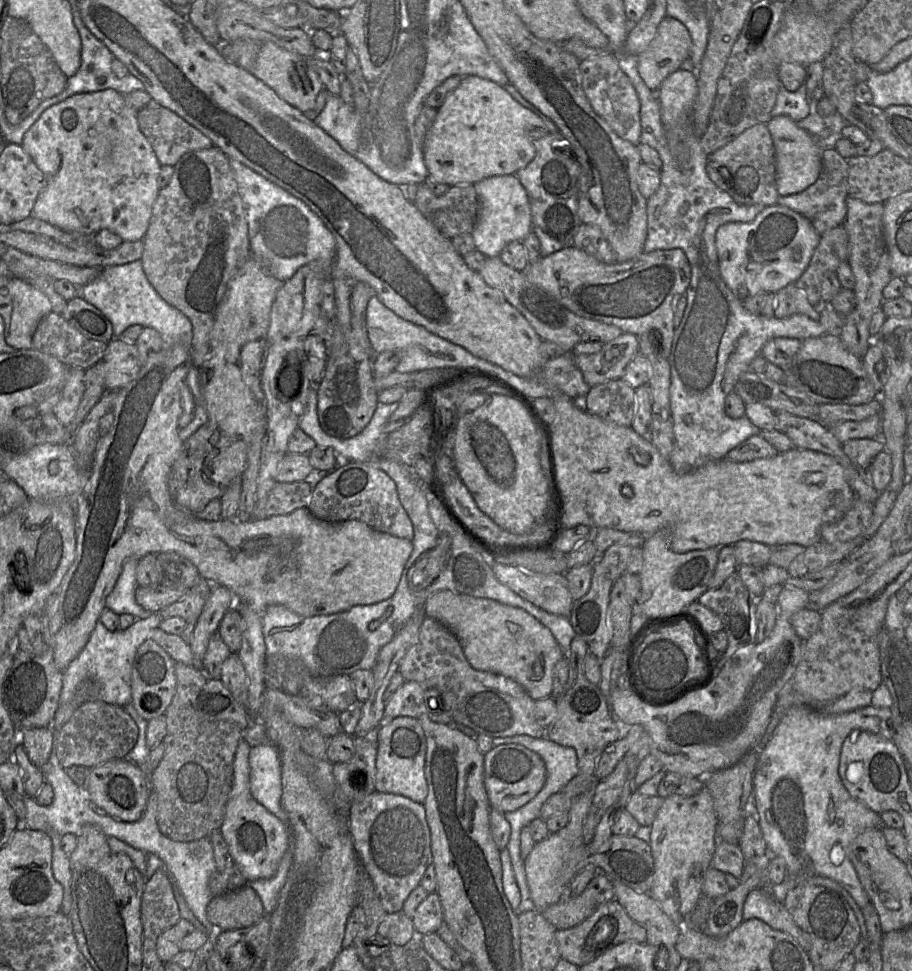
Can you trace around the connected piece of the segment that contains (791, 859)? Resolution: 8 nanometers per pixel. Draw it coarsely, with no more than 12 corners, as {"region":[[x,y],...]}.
{"region":[[791,706],[759,749],[754,815],[790,877],[870,899],[853,839],[882,827],[839,775],[890,708]]}

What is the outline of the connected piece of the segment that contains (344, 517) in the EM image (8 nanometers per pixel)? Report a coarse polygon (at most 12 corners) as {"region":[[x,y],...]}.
{"region":[[349,462],[304,481],[307,508],[413,539],[395,482]]}

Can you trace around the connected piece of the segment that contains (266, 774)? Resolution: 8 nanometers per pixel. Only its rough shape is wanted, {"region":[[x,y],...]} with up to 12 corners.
{"region":[[271,743],[249,751],[250,793],[287,822],[281,757]]}

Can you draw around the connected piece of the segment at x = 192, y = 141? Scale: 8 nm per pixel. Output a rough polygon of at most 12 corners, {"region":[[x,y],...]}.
{"region":[[153,99],[137,112],[161,165],[213,146]]}

